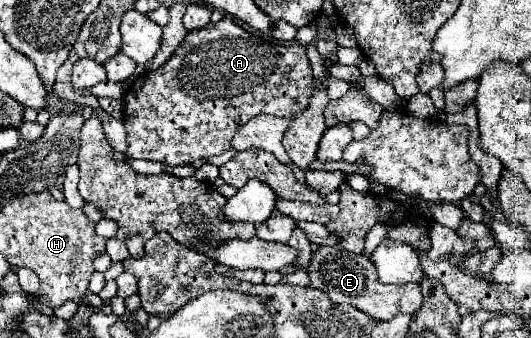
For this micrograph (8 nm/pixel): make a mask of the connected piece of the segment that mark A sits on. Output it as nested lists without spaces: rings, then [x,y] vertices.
[[[224,18],[218,24],[188,32],[188,38],[176,48],[166,64],[152,72],[144,72],[124,94],[124,126],[126,126],[126,158],[156,160],[168,166],[192,164],[230,150],[230,140],[238,126],[258,114],[292,118],[306,106],[312,90],[312,66],[302,44],[280,44],[272,38],[252,34]]]

